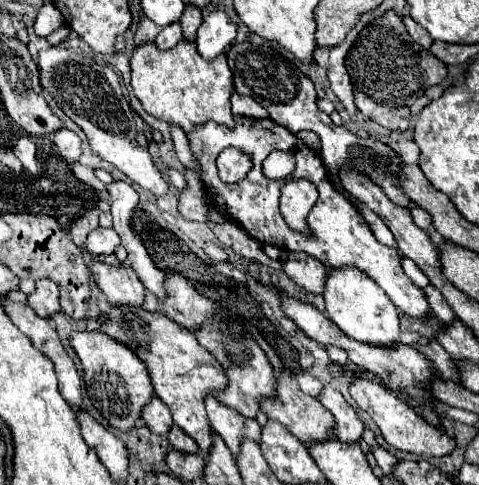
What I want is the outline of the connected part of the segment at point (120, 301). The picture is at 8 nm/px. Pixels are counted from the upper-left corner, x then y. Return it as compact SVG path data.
M102 262L92 264L92 274L96 278L98 288L106 294L110 306L142 306L144 304L144 286L136 278L132 268L114 268L104 266Z

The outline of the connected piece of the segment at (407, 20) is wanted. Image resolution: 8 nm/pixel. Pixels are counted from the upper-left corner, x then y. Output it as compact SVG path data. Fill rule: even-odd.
M404 16L402 20L404 20L404 26L406 26L408 34L410 34L422 48L430 48L430 46L432 46L432 38L430 38L430 34L428 34L420 24L416 24L410 16Z

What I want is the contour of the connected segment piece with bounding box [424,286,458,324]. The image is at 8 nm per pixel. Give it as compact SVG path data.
M428 286L428 288L424 290L424 294L426 294L428 304L430 304L430 308L432 308L432 312L434 312L434 316L436 316L438 320L442 320L442 322L446 322L446 324L452 324L452 322L458 318L458 316L454 314L454 310L448 306L448 302L444 300L444 296L442 296L442 292L440 292L438 288Z

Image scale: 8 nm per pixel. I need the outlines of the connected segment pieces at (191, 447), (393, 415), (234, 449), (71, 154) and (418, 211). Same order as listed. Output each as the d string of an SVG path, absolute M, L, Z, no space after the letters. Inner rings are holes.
M174 426L174 428L168 432L168 442L172 444L174 450L178 450L178 452L182 452L182 454L194 454L194 452L198 452L196 442L194 442L188 434L184 434L178 426Z
M356 378L354 384L350 386L350 396L362 410L366 410L370 414L370 418L380 428L384 440L390 442L390 446L396 448L396 450L412 452L412 454L418 454L418 456L440 458L440 456L450 454L456 448L454 438L450 438L446 434L446 430L434 430L434 426L428 424L424 418L420 418L406 402L398 400L392 392L384 390L380 384L376 384L372 380Z
M214 396L206 398L206 412L214 432L226 442L234 458L238 458L244 440L252 440L260 444L262 428L256 420L240 418L240 414L232 414L232 410L228 410L226 406L220 406L220 402L216 402Z
M68 128L54 134L54 144L58 146L58 150L60 150L60 154L62 154L62 158L66 162L76 162L80 158L80 154L82 154L80 138Z
M416 206L416 208L410 210L410 214L412 214L416 226L420 226L422 230L428 230L428 228L432 226L432 216L430 216L424 208L418 208L418 206Z

